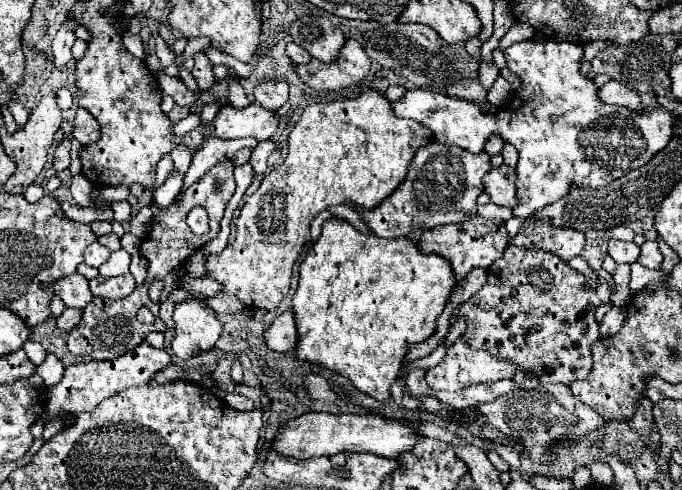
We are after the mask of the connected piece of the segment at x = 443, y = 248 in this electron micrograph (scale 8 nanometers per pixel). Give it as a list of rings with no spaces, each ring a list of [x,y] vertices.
[[[471,215],[465,223],[455,223],[455,225],[449,223],[449,225],[427,229],[423,233],[423,237],[419,239],[419,249],[423,253],[445,255],[451,261],[451,265],[453,265],[455,279],[459,281],[473,267],[487,269],[495,259],[499,259],[505,253],[507,241],[509,241],[509,231],[507,229],[499,229],[499,225],[495,221],[485,219],[481,215]]]

